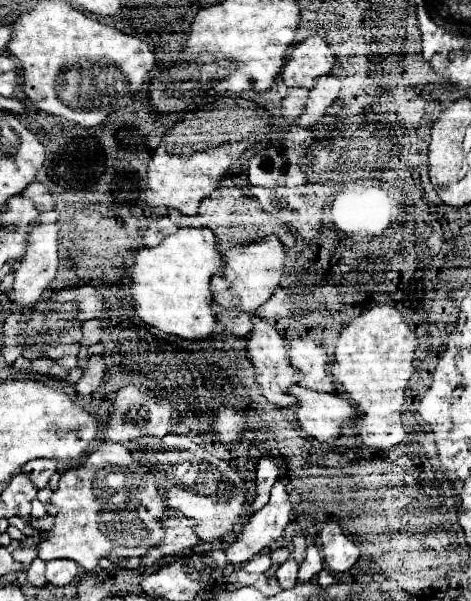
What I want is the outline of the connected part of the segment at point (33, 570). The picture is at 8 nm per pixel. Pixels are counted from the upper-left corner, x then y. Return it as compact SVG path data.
M34 559L34 563L28 567L28 573L26 573L26 579L30 585L46 585L46 577L44 577L44 569L46 569L46 563L42 559Z

